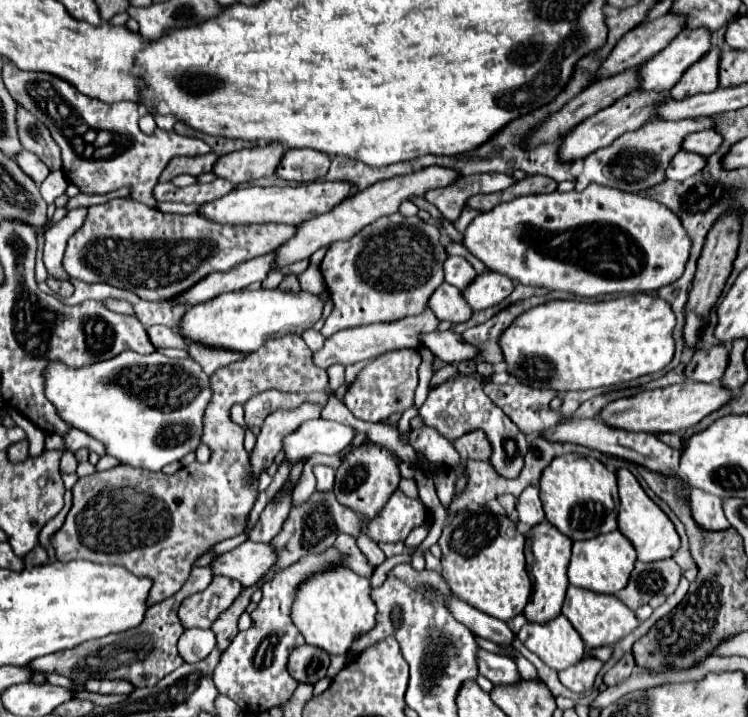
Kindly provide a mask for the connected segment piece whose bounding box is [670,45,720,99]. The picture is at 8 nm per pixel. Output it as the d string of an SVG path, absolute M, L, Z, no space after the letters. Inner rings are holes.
M714 45L708 55L704 55L696 65L688 67L688 73L682 75L682 79L674 85L670 91L670 97L684 99L688 95L696 93L708 93L718 89L718 61L720 61L720 49Z

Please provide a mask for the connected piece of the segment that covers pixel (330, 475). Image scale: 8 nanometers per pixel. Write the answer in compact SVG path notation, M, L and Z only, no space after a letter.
M316 465L314 467L314 475L316 475L316 491L324 493L324 491L330 491L332 485L334 485L334 469L332 467L324 467L324 465Z

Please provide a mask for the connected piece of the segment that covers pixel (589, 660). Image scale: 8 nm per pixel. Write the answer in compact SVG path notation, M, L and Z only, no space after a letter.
M586 655L580 663L560 671L560 681L564 687L568 687L570 691L574 693L586 693L594 687L594 679L598 675L598 671L602 669L602 661L592 657L592 655Z

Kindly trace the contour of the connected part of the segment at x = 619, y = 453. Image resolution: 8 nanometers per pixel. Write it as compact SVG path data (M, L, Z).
M574 419L574 421L562 423L562 425L556 427L556 433L548 439L550 441L578 443L578 445L584 445L588 449L596 449L596 451L606 453L606 455L616 455L616 457L640 463L640 465L648 467L650 471L660 471L664 475L676 475L676 467L678 467L678 459L680 459L678 449L672 449L672 447L664 445L662 441L658 441L650 433L630 433L630 431L614 429L614 427L608 427L608 425L604 425L596 419Z

